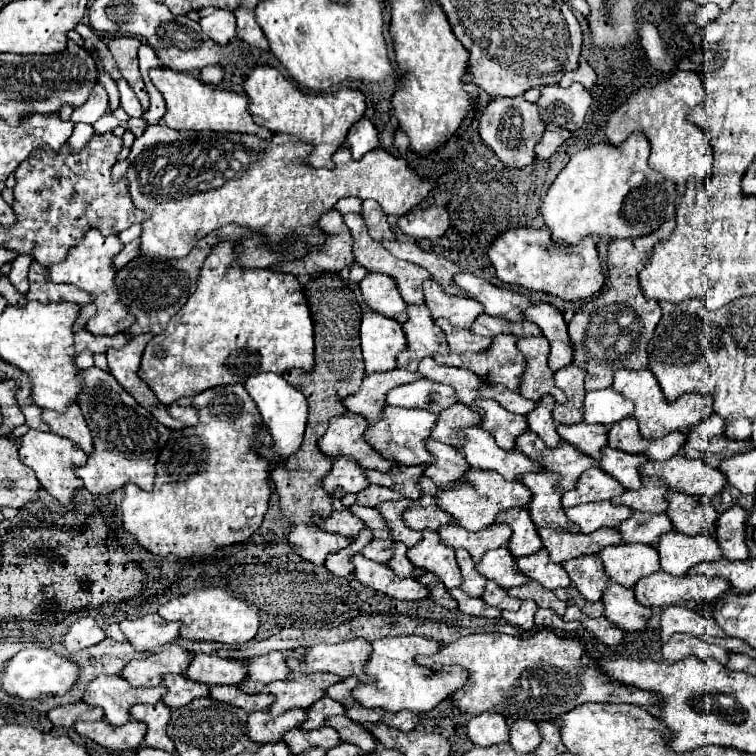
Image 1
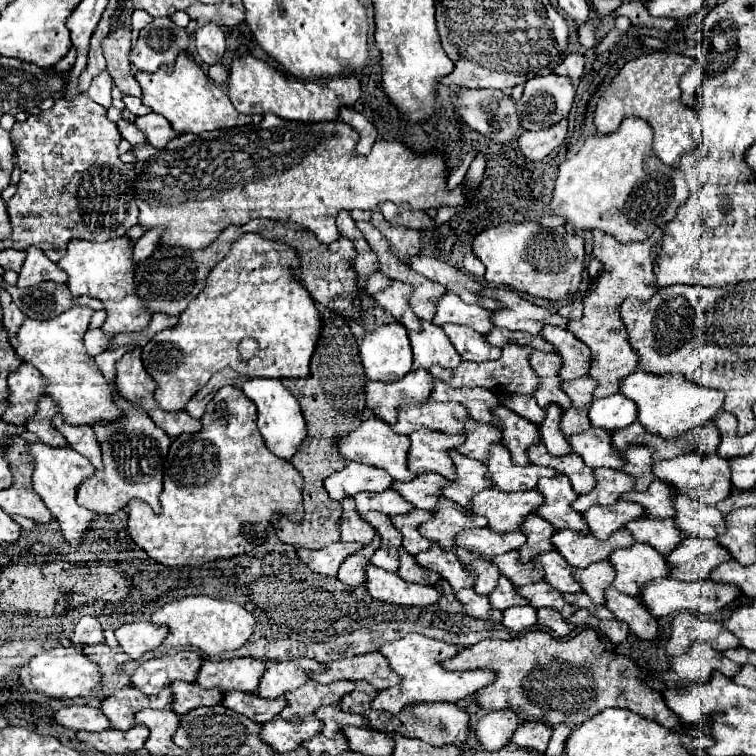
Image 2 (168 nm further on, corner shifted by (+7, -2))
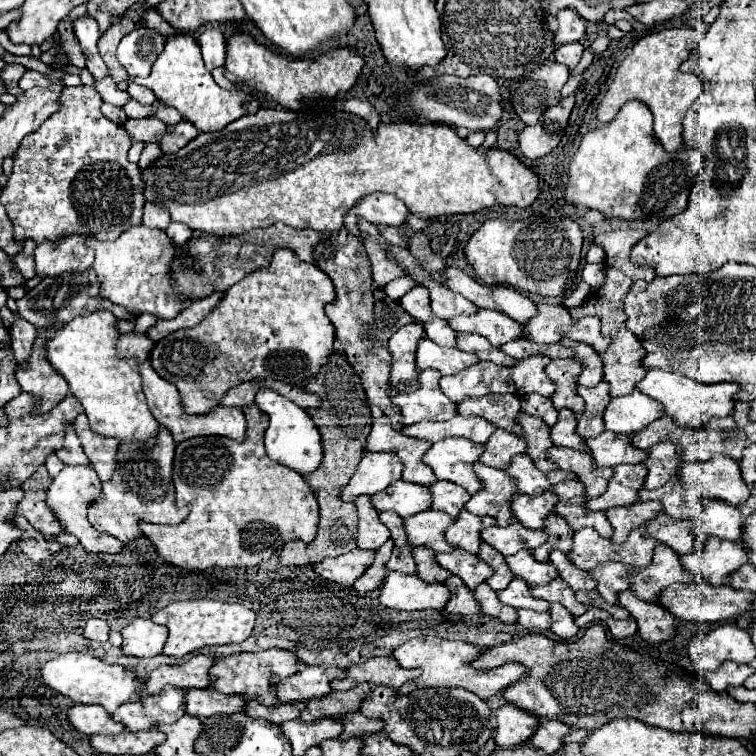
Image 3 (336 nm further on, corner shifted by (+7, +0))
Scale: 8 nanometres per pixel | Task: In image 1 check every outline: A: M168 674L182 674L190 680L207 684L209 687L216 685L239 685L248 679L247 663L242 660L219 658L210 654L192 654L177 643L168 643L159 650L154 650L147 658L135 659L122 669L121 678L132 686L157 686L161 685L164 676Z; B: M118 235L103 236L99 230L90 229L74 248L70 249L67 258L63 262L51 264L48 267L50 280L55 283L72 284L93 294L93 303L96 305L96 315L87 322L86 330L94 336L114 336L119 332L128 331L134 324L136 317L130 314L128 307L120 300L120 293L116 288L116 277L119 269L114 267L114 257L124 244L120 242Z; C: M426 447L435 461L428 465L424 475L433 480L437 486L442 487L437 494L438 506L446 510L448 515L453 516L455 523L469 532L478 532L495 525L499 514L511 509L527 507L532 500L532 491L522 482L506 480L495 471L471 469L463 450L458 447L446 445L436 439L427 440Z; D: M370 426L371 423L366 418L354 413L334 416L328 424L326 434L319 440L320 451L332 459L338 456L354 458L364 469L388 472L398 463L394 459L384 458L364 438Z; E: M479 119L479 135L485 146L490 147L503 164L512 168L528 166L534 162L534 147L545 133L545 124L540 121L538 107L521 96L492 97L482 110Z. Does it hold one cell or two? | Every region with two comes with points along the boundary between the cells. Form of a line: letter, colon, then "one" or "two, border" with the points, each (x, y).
A: two, border (193, 654), (189, 664), (184, 674)
B: one
C: two, border (470, 468), (459, 481), (451, 486), (442, 488)
D: one
E: one

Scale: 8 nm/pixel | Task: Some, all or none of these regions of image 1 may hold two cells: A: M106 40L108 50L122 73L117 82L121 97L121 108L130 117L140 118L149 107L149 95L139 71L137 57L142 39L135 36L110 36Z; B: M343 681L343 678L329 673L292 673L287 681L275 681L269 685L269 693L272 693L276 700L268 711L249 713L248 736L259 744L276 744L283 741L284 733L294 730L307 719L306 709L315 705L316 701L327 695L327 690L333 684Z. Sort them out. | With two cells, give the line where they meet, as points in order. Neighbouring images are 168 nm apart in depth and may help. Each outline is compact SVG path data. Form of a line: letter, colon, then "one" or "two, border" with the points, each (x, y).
A: two, border (122, 79), (129, 85), (145, 110)
B: two, border (305, 710), (303, 708), (289, 709), (277, 716), (272, 716), (266, 711)

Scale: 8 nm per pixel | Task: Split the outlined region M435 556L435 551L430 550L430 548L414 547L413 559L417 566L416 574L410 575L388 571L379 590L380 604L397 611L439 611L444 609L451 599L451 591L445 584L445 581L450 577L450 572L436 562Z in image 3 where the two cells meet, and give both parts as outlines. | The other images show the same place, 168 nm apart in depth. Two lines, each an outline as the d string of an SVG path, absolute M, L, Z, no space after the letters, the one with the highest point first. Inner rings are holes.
M413 548L413 559L417 566L416 576L424 582L445 583L450 577L450 572L436 562L435 556L435 551L430 548Z
M391 571L379 591L380 604L397 611L439 611L451 599L451 591L445 583L424 582L416 574Z

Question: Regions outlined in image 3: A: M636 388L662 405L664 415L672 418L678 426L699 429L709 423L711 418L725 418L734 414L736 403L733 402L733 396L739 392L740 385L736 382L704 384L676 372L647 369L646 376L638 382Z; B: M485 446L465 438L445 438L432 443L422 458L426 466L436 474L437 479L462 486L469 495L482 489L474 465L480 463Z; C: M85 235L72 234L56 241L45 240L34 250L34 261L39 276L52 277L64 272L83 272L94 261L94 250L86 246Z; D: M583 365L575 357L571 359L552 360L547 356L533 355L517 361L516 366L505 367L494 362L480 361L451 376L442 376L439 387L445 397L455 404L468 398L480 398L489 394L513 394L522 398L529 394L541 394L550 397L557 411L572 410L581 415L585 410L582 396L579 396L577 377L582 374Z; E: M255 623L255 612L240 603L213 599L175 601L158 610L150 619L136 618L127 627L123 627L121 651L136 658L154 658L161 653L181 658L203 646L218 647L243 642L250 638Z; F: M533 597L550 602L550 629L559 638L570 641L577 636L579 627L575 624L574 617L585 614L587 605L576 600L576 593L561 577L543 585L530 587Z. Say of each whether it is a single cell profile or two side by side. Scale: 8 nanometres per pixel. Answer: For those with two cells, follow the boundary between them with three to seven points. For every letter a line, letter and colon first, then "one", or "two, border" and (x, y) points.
A: one
B: one
C: one
D: two, border (552, 361), (545, 367), (546, 375), (555, 384), (554, 391), (550, 397)
E: two, border (150, 619), (163, 625), (167, 631), (167, 637), (162, 648), (163, 652)
F: two, border (551, 603), (557, 601), (573, 617)

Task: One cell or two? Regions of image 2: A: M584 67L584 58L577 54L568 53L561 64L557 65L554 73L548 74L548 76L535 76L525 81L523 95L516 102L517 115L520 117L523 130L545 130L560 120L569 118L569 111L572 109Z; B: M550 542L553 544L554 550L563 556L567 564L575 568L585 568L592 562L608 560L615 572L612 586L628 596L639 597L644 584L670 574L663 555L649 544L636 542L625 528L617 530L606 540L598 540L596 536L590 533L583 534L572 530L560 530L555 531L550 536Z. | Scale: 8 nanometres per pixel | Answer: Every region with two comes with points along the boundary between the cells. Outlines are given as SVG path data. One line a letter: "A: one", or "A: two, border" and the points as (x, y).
A: two, border (554, 73), (567, 76), (576, 88)
B: two, border (635, 542), (627, 547), (617, 547), (608, 556), (608, 559)

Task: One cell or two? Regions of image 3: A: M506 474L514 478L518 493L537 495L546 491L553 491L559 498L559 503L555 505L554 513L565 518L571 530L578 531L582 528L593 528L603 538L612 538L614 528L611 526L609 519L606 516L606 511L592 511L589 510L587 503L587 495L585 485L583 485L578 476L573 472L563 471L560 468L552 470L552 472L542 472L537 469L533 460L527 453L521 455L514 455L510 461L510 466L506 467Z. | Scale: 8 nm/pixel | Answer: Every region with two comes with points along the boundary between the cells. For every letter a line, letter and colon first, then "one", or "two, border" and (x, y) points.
A: two, border (577, 479), (560, 481), (552, 490)

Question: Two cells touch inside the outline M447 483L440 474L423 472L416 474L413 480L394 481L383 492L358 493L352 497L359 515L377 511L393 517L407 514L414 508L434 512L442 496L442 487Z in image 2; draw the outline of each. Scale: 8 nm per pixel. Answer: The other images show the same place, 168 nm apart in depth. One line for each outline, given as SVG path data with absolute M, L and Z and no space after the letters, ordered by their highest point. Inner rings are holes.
M435 472L416 474L413 480L405 482L394 481L391 490L395 490L406 502L413 504L414 508L434 512L442 496L442 487L448 480Z
M387 488L383 492L367 492L353 495L355 510L360 514L369 511L382 512L390 517L404 515L414 509L413 504L406 502L395 490Z

